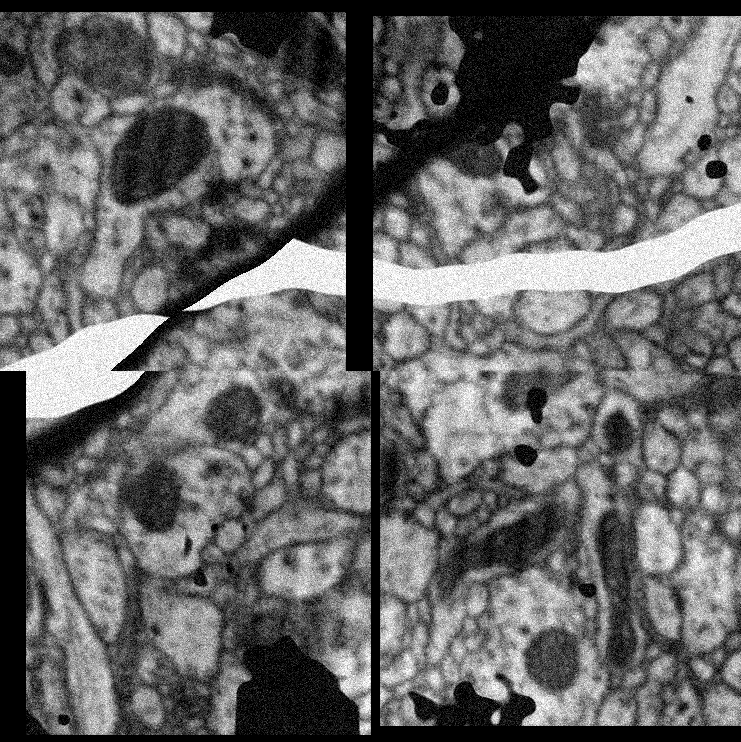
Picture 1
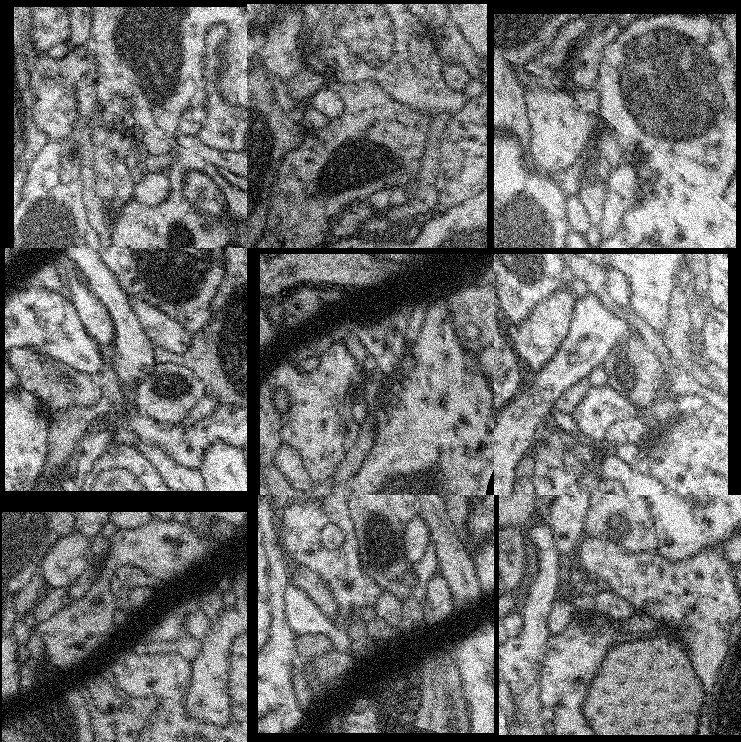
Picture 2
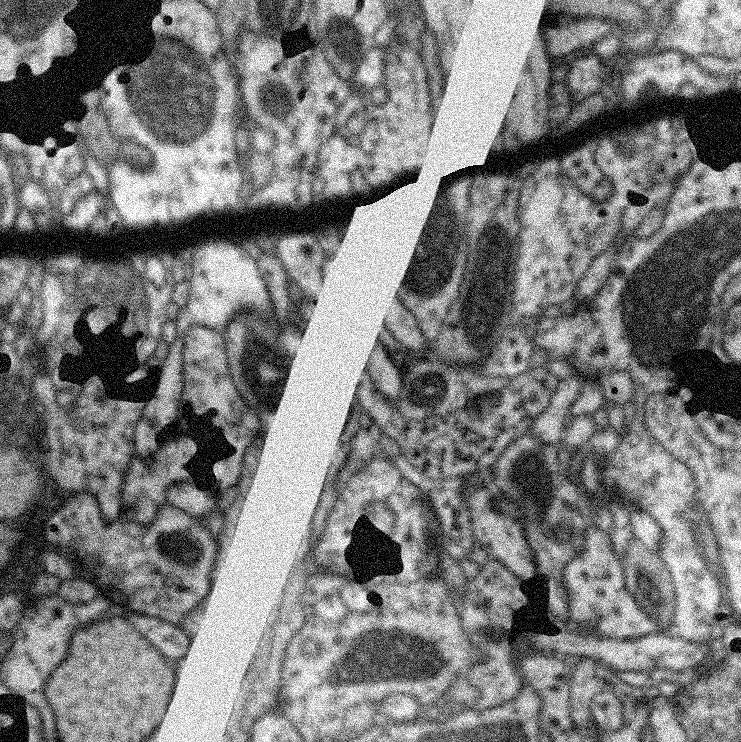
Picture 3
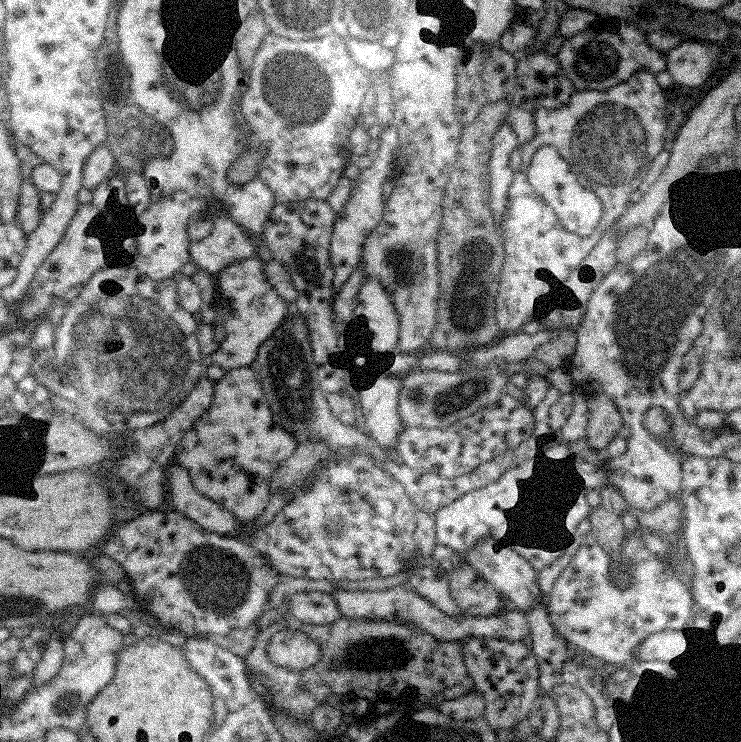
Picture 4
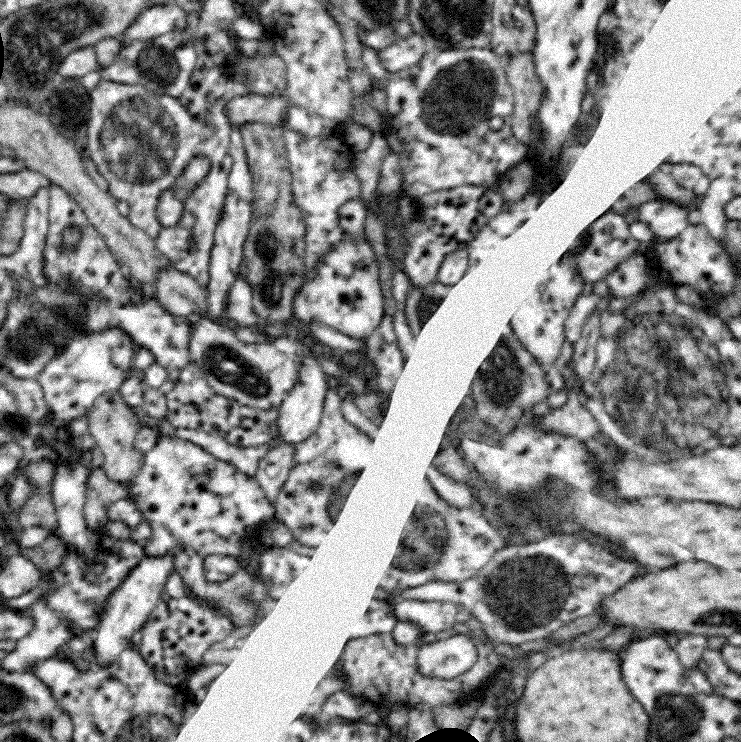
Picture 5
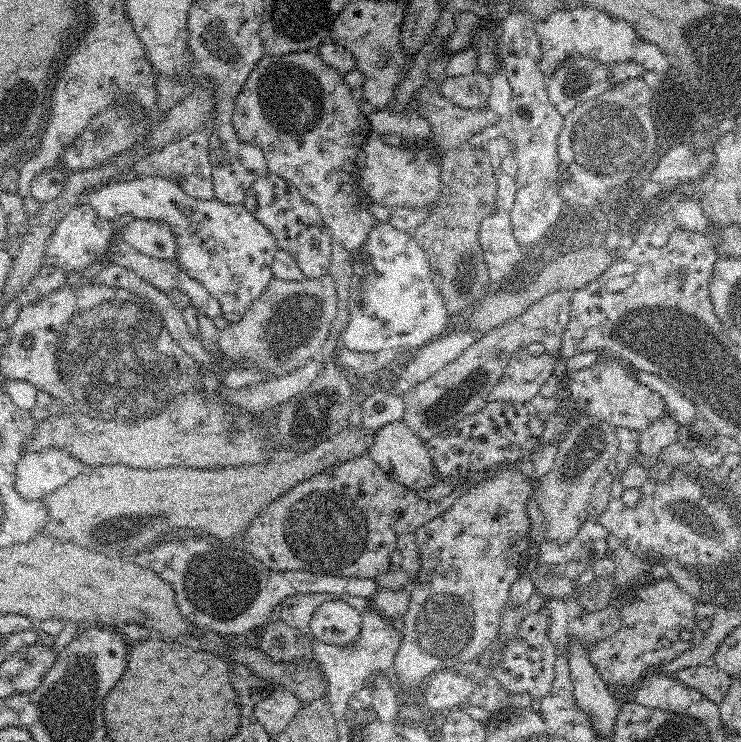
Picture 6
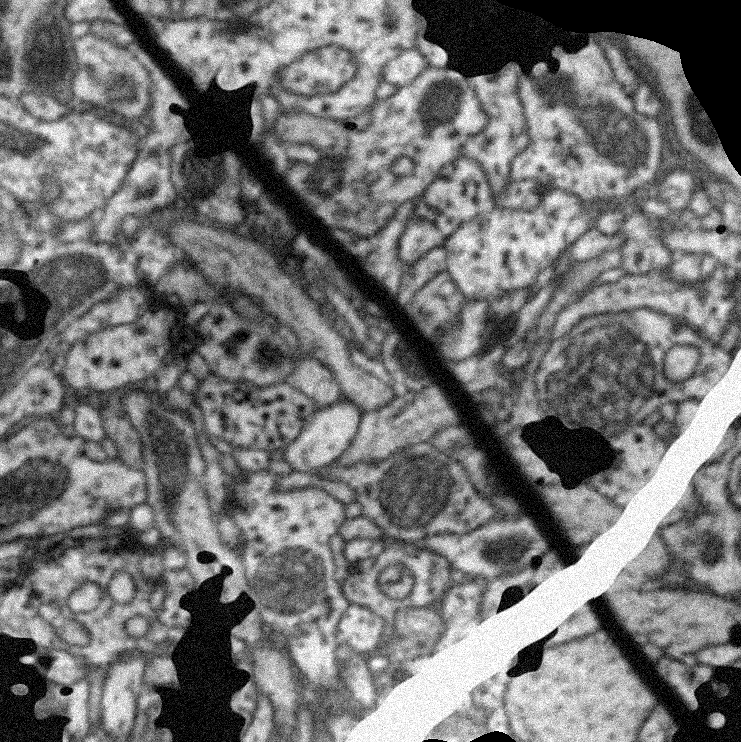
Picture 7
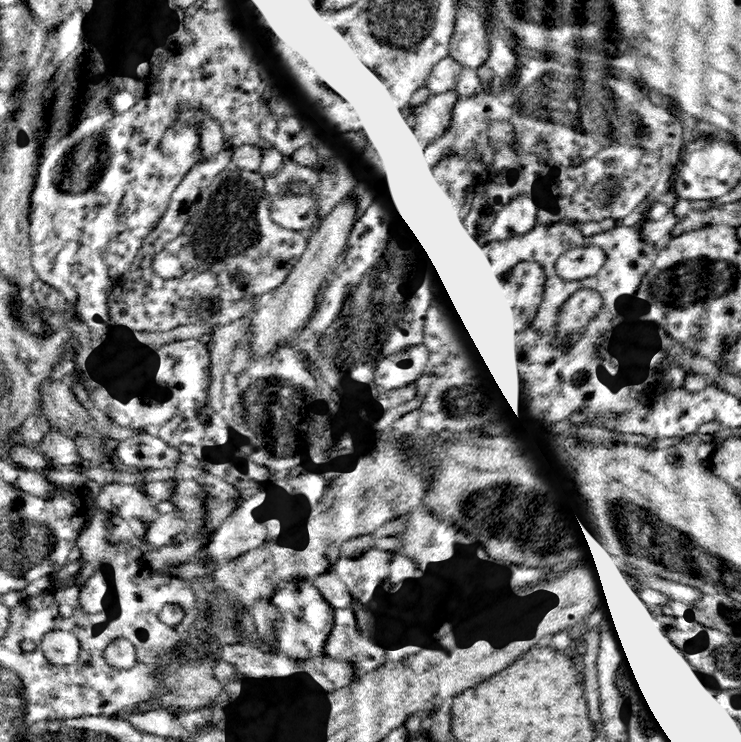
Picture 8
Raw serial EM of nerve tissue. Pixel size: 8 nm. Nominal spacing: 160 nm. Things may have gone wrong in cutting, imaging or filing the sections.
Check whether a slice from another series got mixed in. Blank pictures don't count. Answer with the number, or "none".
1

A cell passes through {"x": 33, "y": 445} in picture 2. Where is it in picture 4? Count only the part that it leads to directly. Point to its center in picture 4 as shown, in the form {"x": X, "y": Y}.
{"x": 231, "y": 453}

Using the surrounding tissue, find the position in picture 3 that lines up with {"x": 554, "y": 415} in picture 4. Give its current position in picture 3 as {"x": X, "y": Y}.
{"x": 558, "y": 407}

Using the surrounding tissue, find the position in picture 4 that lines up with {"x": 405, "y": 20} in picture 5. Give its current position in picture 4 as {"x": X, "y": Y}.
{"x": 350, "y": 16}

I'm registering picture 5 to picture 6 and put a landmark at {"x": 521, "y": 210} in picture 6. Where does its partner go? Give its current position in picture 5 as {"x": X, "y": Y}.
{"x": 220, "y": 204}

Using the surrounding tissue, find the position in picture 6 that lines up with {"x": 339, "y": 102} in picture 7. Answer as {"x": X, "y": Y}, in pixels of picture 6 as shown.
{"x": 378, "y": 94}

